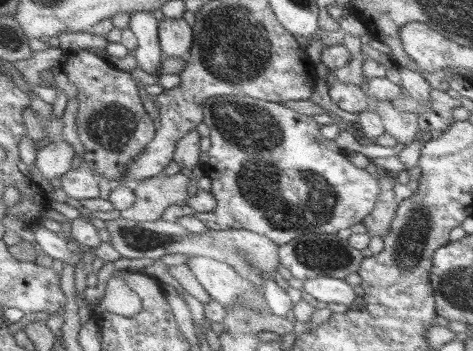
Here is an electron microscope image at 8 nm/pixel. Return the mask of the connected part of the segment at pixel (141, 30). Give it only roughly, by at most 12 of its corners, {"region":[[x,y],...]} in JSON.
{"region":[[153,11],[131,13],[134,56],[144,72],[160,76],[164,56]]}

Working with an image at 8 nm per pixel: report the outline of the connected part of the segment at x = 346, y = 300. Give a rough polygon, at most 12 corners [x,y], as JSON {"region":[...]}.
{"region":[[326,275],[305,280],[306,294],[349,307],[357,296],[345,279]]}

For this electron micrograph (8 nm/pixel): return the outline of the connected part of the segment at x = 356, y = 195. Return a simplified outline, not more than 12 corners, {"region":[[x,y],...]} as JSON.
{"region":[[213,96],[209,229],[362,223],[379,174],[282,103]]}

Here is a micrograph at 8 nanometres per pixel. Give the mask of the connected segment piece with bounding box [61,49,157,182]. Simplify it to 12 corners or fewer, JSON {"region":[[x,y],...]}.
{"region":[[84,49],[78,90],[84,166],[114,182],[157,126],[139,81]]}

